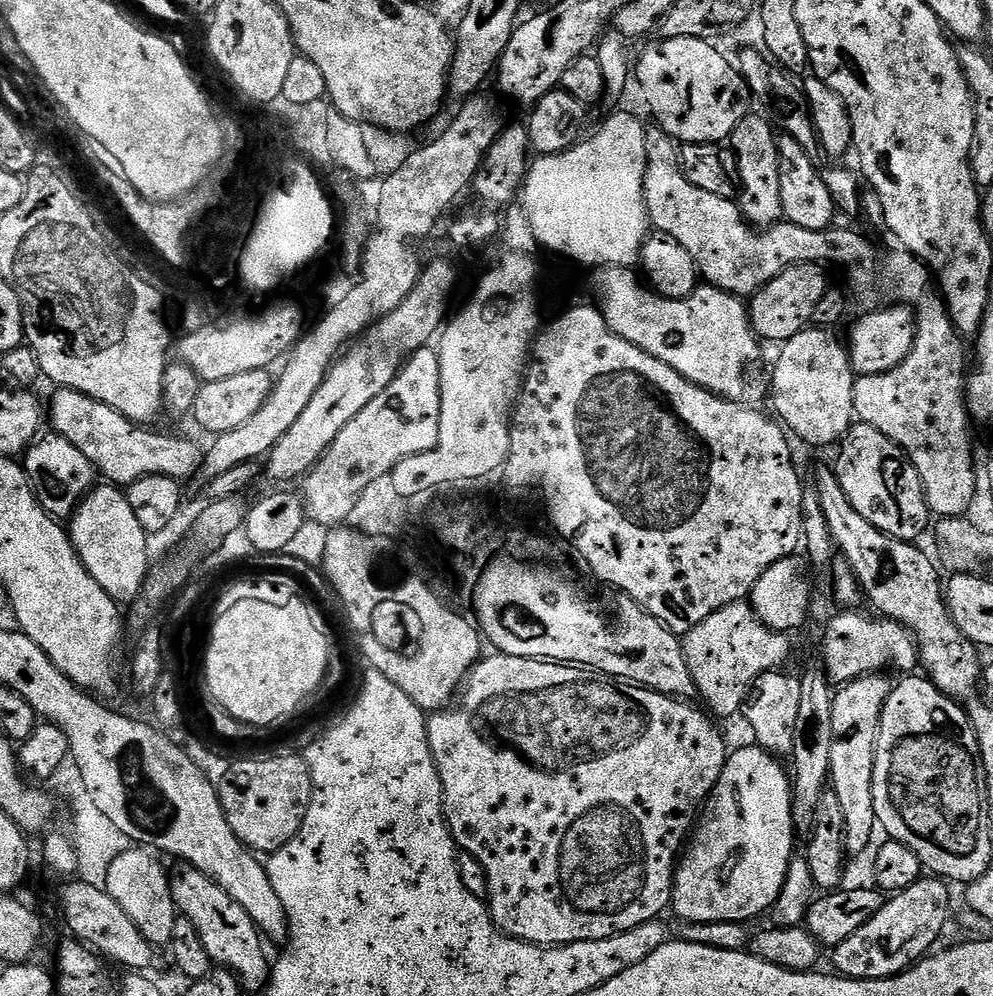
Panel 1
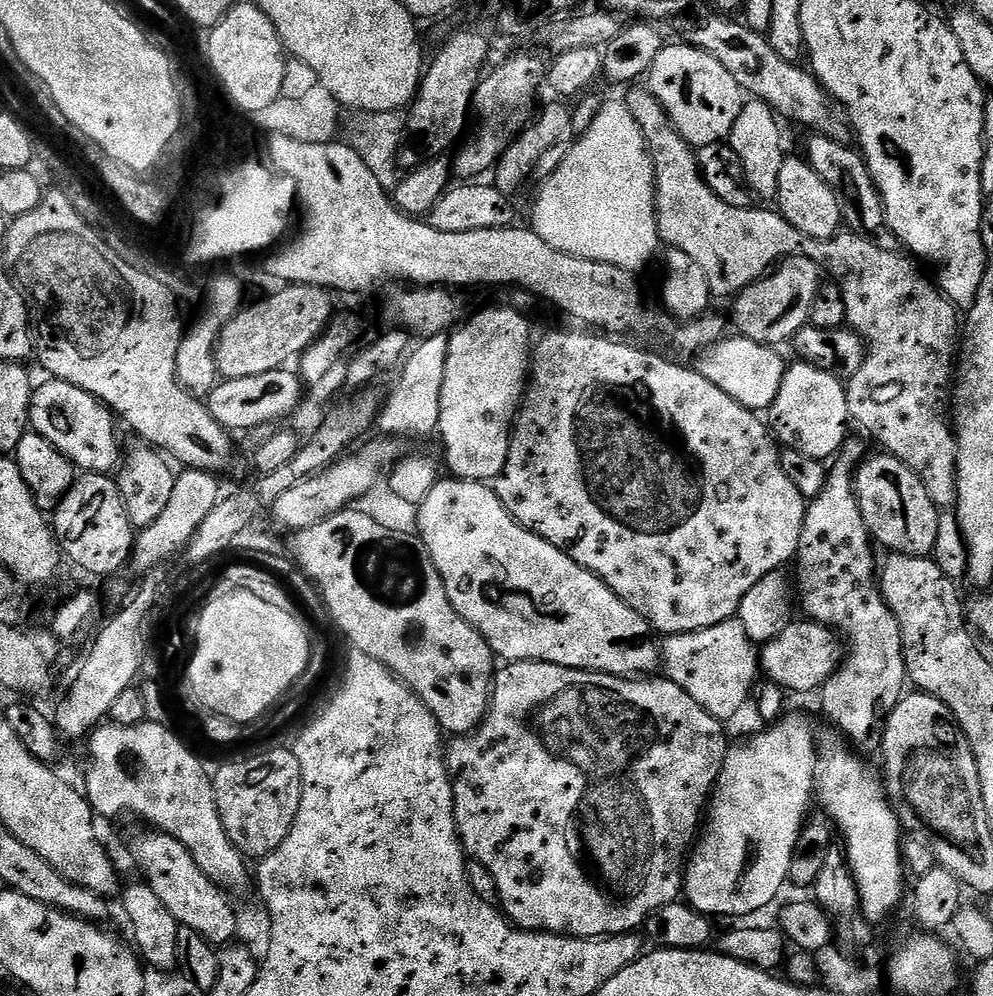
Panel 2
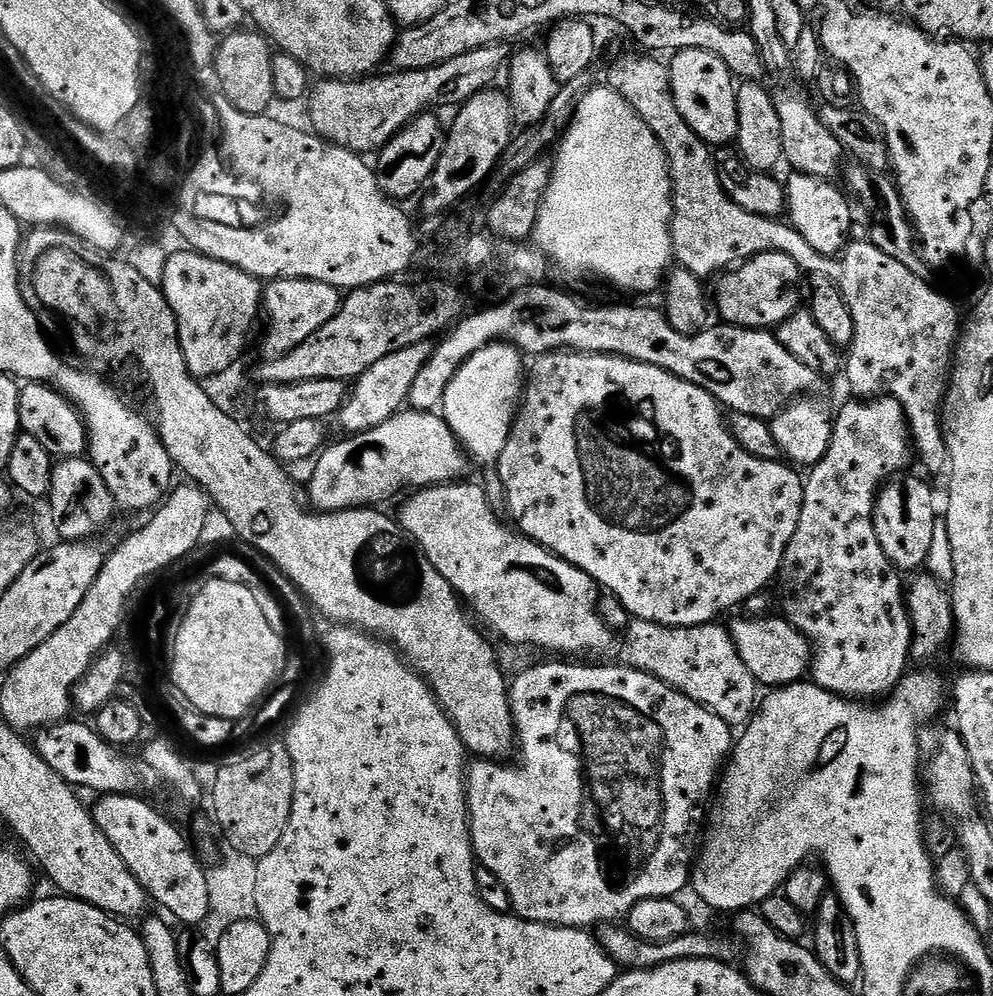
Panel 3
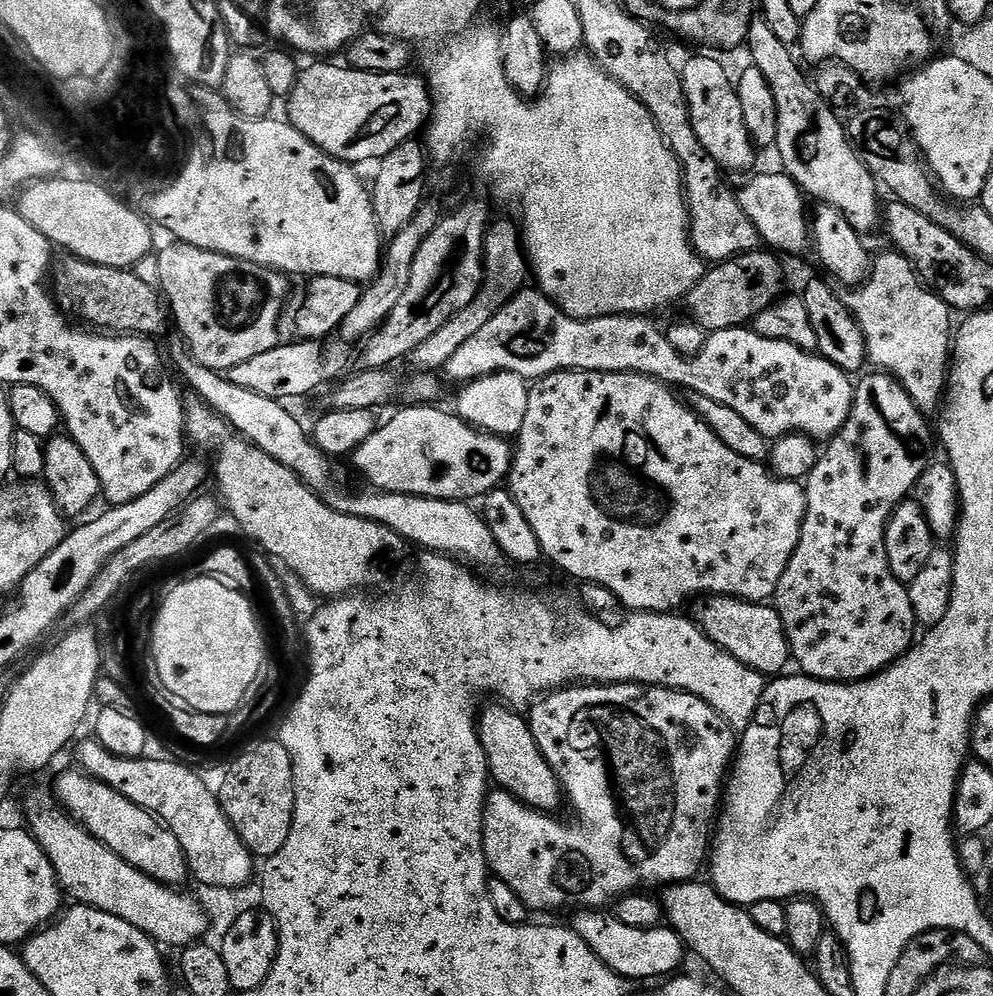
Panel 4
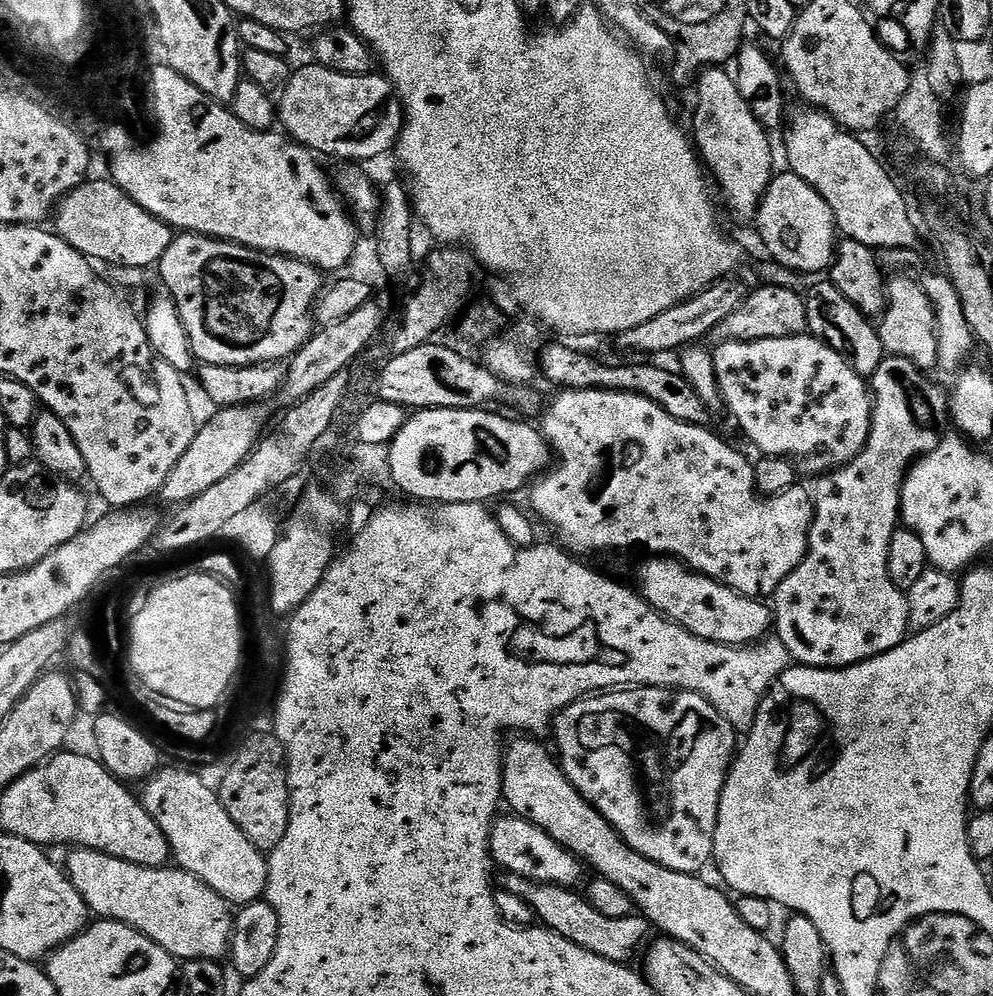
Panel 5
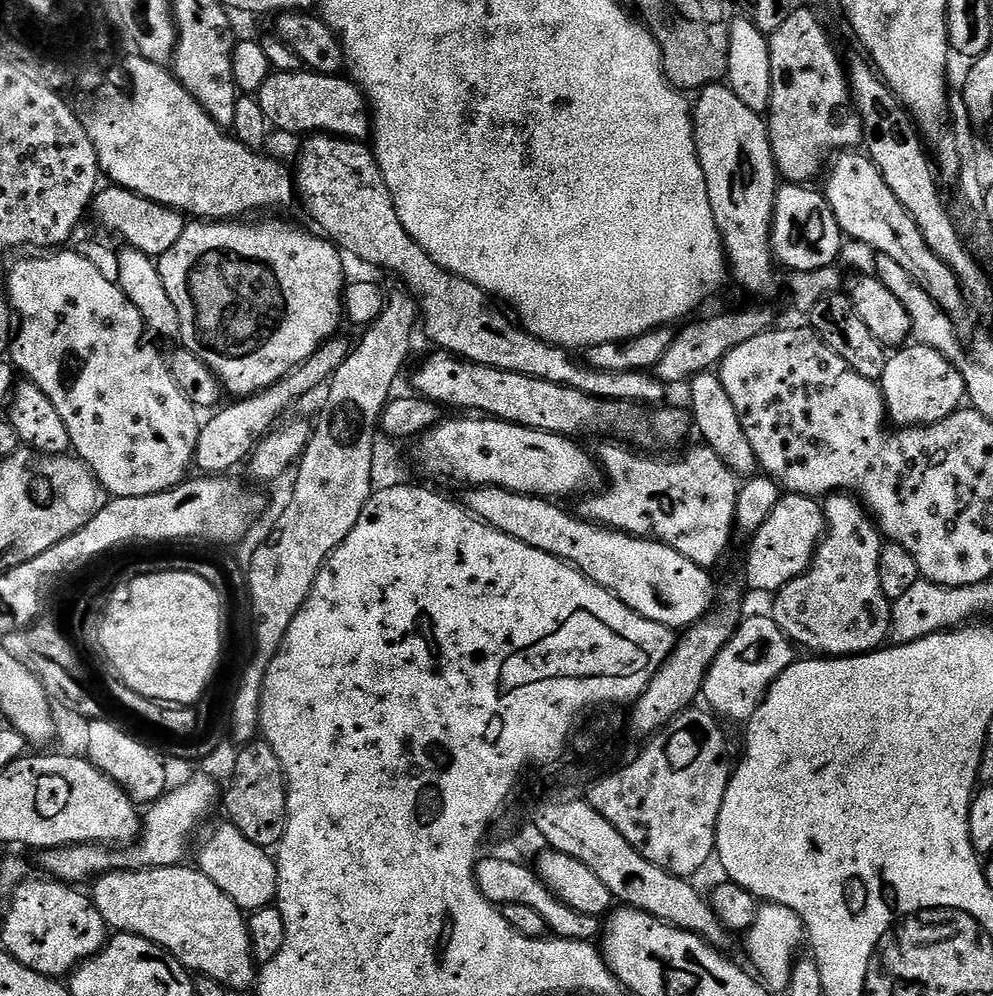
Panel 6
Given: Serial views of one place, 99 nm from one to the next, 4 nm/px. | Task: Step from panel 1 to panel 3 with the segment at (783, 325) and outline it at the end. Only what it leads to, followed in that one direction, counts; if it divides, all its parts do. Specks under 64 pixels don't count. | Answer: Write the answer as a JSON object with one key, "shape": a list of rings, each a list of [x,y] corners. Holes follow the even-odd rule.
{"shape":[[[770,254],[752,268],[723,285],[714,312],[725,329],[746,336],[771,337],[786,322],[801,315],[810,274],[790,254]]]}

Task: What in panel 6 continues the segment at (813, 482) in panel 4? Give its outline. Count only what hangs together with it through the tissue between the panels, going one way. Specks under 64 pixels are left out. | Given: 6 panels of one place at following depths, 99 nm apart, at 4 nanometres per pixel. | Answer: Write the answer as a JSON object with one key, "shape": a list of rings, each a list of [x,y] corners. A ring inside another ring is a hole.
{"shape":[[[918,343],[897,349],[889,357],[886,374],[882,374],[878,383],[884,393],[888,419],[900,428],[922,428],[942,422],[966,400],[964,375],[940,352]],[[833,494],[823,501],[824,519],[826,521],[826,531],[824,539],[820,541],[820,547],[816,549],[816,556],[812,559],[812,565],[806,569],[798,578],[794,578],[786,587],[775,593],[770,609],[770,615],[775,620],[777,626],[788,635],[793,645],[805,648],[805,653],[815,654],[820,658],[839,658],[841,656],[862,656],[865,652],[875,652],[889,639],[892,631],[892,605],[893,601],[882,594],[882,582],[878,578],[878,562],[880,561],[880,552],[884,549],[885,541],[882,539],[882,533],[876,526],[876,521],[871,512],[864,507],[863,503],[852,494]]]}

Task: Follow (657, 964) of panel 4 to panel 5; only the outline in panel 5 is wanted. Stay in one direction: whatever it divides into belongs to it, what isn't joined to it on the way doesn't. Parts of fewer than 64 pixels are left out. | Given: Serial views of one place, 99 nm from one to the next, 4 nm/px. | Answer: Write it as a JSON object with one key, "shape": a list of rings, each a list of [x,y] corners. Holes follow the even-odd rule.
{"shape":[[[511,874],[503,878],[503,891],[526,901],[543,927],[566,938],[566,942],[574,942],[574,946],[582,946],[582,950],[590,954],[598,954],[598,958],[613,960],[615,964],[631,961],[631,956],[636,951],[639,953],[649,939],[650,925],[639,914],[626,918],[606,918],[606,914],[598,914],[598,910],[594,910],[594,906],[581,893],[579,896],[578,893],[571,892],[564,884],[534,884],[526,878]]]}

